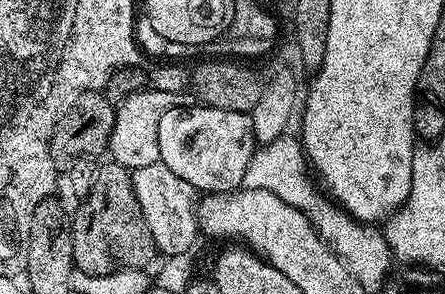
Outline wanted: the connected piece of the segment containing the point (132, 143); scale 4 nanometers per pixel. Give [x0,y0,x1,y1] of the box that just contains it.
[106,89,198,172]

